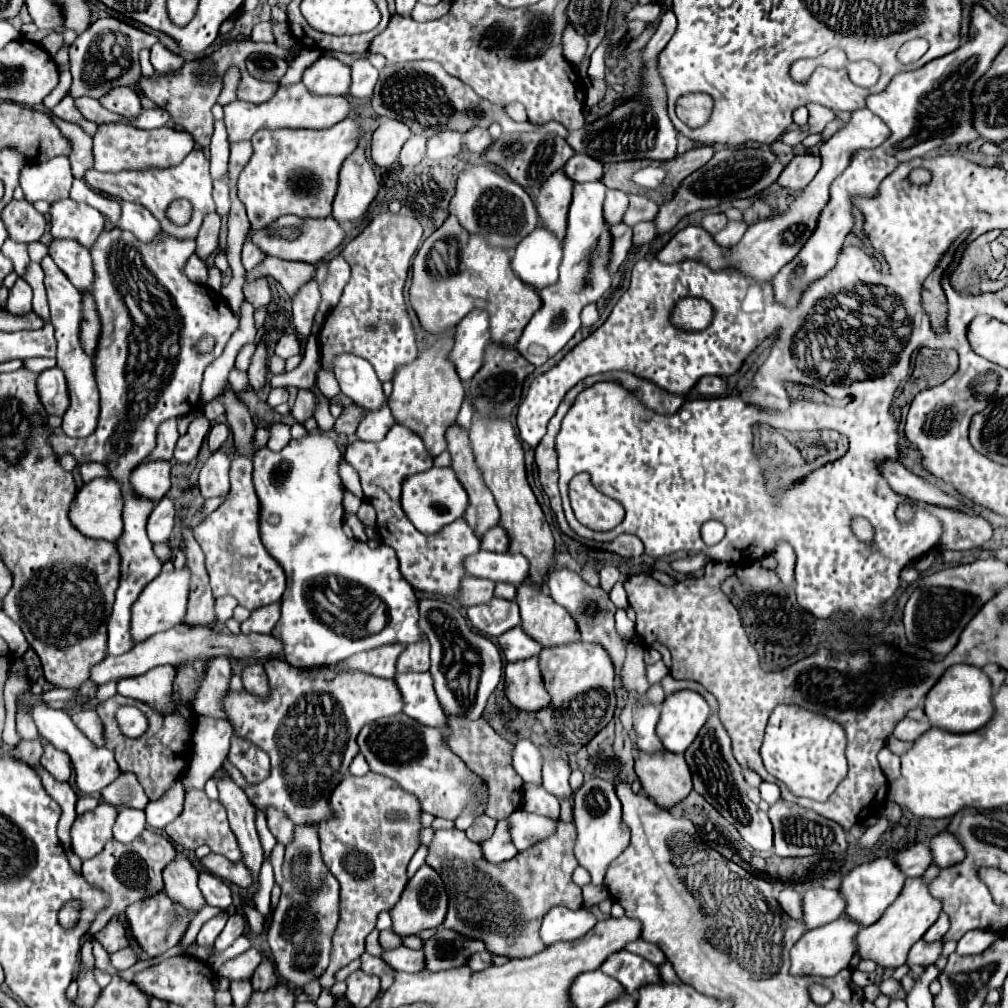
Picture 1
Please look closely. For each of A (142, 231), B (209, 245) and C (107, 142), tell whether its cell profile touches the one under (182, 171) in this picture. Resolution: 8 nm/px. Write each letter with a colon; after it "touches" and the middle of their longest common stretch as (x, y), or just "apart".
A: touches (148, 210)
B: touches (202, 223)
C: touches (142, 169)

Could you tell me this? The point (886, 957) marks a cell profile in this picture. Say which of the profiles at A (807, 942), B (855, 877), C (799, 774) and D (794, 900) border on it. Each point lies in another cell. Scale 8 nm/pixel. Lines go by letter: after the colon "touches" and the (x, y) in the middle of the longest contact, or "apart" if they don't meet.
A: touches (854, 941)
B: touches (887, 908)
C: apart
D: apart

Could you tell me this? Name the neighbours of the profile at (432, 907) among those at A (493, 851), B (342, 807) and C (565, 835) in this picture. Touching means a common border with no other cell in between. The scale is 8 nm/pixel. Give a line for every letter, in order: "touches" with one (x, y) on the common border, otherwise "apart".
A: apart
B: touches (401, 894)
C: touches (444, 888)

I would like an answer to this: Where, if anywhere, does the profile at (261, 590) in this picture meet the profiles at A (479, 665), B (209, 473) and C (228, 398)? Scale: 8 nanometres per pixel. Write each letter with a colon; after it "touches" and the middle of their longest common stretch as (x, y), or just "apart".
A: apart
B: touches (229, 476)
C: touches (244, 455)

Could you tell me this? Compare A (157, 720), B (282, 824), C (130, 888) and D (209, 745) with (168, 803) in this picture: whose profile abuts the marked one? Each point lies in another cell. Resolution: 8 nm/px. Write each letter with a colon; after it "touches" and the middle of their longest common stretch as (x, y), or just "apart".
A: touches (167, 790)
B: apart
C: touches (155, 829)
D: touches (182, 784)

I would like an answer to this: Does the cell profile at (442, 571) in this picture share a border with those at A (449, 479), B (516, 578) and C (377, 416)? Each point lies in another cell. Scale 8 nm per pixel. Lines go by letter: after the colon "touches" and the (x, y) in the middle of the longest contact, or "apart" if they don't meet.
A: touches (407, 516)
B: touches (463, 560)
C: touches (379, 440)

